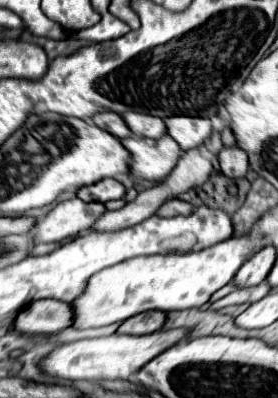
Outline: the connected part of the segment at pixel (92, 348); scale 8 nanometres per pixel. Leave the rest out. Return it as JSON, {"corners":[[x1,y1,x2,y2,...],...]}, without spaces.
{"corners":[[175,328,175,330,159,330,145,336,123,336,111,334,105,338,91,338,91,340,77,340,69,344,61,344,53,350,41,364,41,368,65,380,131,380,139,368,143,368,149,360,171,348,173,344,187,338,189,328]]}

